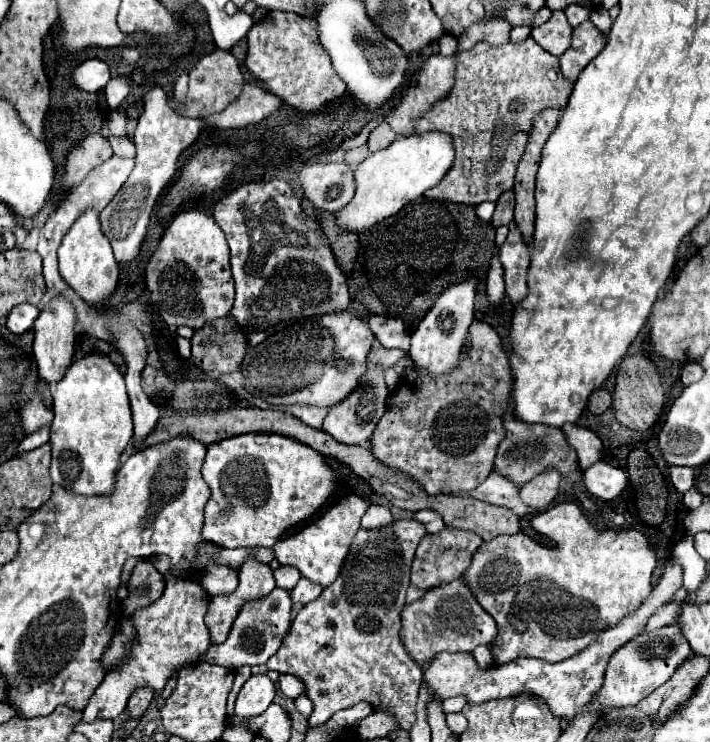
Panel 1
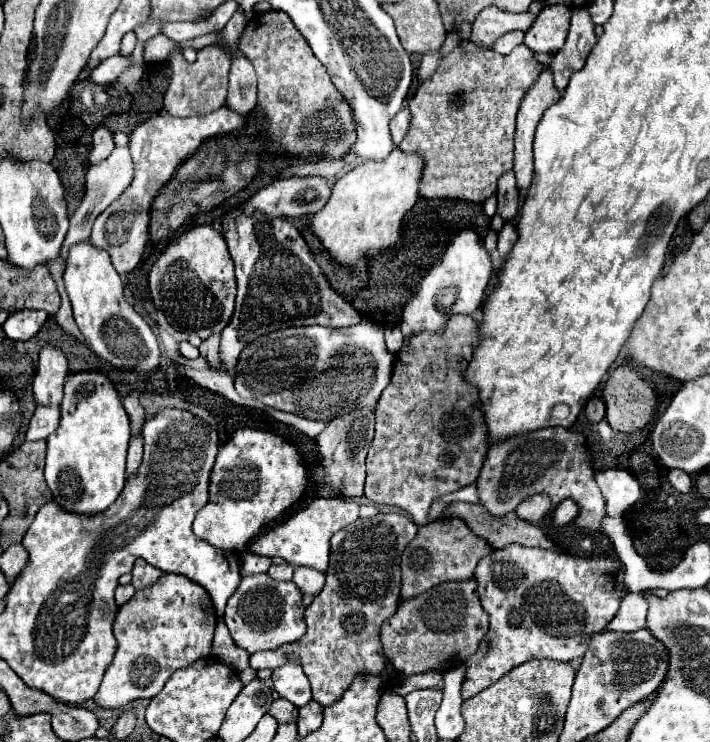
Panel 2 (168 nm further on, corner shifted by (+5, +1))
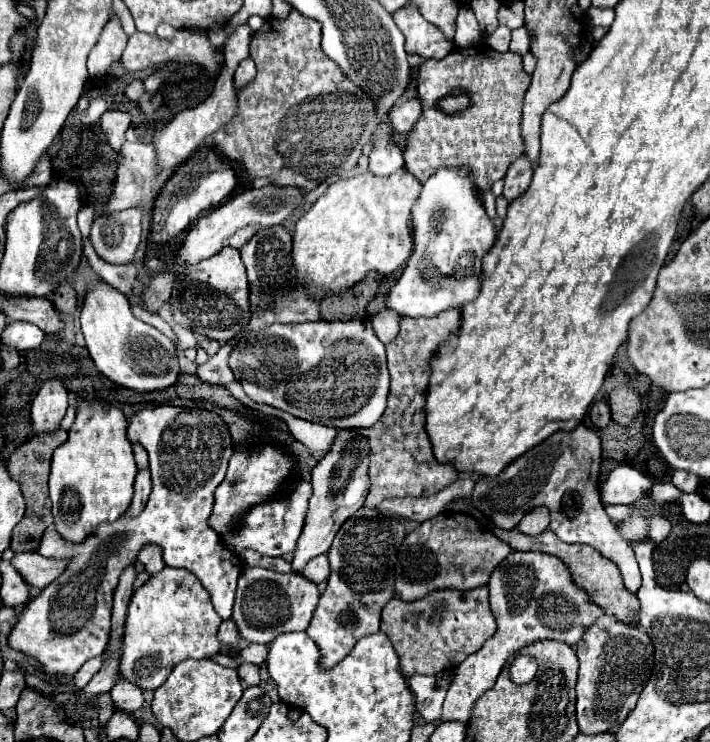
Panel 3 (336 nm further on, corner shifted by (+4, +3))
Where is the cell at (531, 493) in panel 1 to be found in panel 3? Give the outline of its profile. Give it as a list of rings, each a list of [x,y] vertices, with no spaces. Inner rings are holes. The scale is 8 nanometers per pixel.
[[[541,506],[541,508],[535,508],[529,514],[525,514],[525,518],[523,518],[523,522],[519,522],[517,530],[523,534],[529,534],[529,536],[537,536],[543,530],[547,530],[547,526],[549,526],[549,510]]]

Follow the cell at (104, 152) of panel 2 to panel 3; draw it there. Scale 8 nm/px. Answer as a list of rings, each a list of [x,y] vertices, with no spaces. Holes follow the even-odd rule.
[[[111,110],[111,112],[105,112],[101,116],[101,130],[105,132],[109,144],[113,146],[113,150],[119,150],[125,142],[125,132],[127,128],[131,126],[131,118],[127,112],[117,112],[117,110]]]

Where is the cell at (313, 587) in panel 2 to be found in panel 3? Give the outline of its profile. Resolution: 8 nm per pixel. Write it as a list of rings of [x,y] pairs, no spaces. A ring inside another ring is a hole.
[[[317,556],[307,564],[307,570],[303,570],[303,576],[309,578],[311,582],[315,582],[315,584],[321,584],[329,578],[329,572],[331,570],[329,570],[327,556]]]

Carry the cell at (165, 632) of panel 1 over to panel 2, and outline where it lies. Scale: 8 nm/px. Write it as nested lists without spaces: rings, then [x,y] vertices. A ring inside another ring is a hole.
[[[162,574],[154,588],[136,592],[134,598],[118,610],[114,620],[118,650],[104,672],[94,702],[100,708],[116,710],[132,700],[154,698],[174,670],[186,668],[210,654],[214,628],[216,610],[208,592],[184,576]]]

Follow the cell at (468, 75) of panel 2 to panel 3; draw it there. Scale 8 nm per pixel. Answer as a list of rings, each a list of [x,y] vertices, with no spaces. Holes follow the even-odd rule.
[[[477,44],[471,48],[455,48],[449,56],[443,60],[427,60],[419,70],[417,80],[417,94],[423,104],[423,114],[415,128],[409,132],[409,144],[403,152],[405,156],[405,168],[415,174],[421,182],[425,182],[439,166],[461,166],[469,164],[473,170],[473,178],[481,192],[485,192],[493,182],[501,180],[509,166],[523,156],[523,138],[521,138],[521,108],[523,108],[523,96],[529,88],[531,76],[525,74],[521,58],[513,52],[499,54],[491,50],[487,44]],[[467,94],[471,98],[471,104],[465,112],[457,114],[445,114],[439,112],[437,102],[445,96],[457,96]]]

